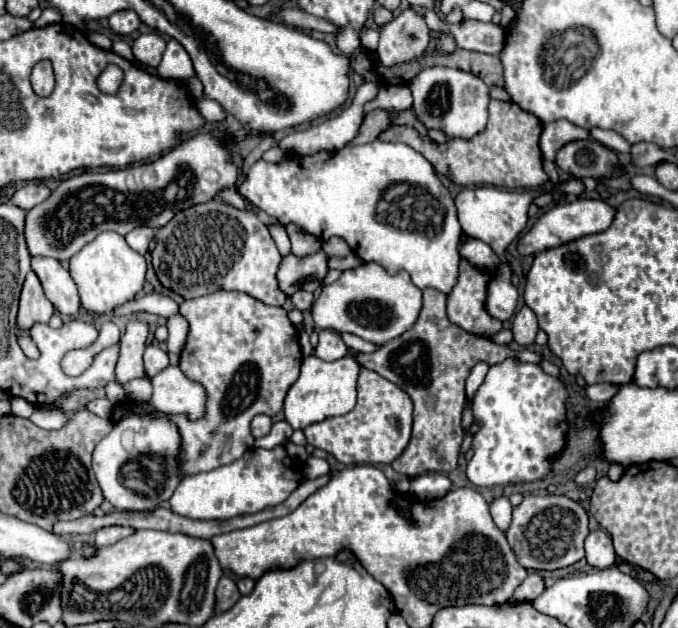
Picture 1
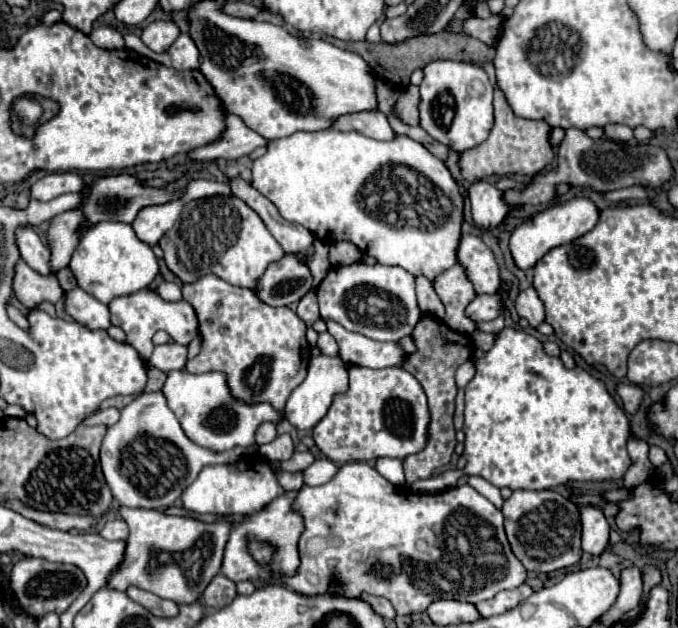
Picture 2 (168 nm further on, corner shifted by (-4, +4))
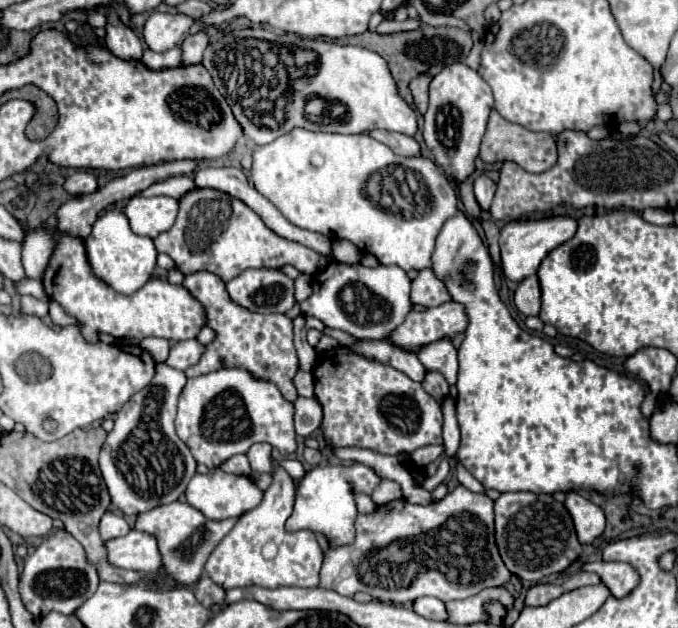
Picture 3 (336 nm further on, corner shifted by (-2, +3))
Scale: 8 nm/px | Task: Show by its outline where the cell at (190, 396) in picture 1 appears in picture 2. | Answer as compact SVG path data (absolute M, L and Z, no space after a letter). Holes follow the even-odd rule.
M169 371L161 391L167 399L169 409L177 415L185 435L209 451L227 451L237 445L253 447L259 423L263 421L277 423L283 417L273 407L267 407L267 403L245 405L239 403L237 399L231 399L227 391L227 379L223 373L217 371L201 375L193 375L189 371Z

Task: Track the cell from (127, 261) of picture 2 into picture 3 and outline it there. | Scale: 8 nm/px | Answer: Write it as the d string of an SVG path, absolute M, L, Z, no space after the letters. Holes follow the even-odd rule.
M111 208L97 218L89 238L85 240L85 246L87 246L89 264L95 276L121 294L137 292L151 278L153 268L157 264L157 250L153 240L147 236L135 234L129 228L129 220L123 214L123 210L117 210L117 208Z

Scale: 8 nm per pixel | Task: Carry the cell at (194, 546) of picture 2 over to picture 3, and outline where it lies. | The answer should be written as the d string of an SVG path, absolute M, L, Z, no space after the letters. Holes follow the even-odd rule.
M171 502L171 504L157 506L157 508L141 514L137 518L135 528L157 536L157 540L161 544L161 554L163 554L163 560L165 560L165 564L163 564L165 574L171 576L175 580L175 584L191 586L201 578L205 560L211 554L211 550L235 526L235 522L237 522L237 518L227 518L227 520L221 520L221 522L207 520L191 504L187 504L187 502Z

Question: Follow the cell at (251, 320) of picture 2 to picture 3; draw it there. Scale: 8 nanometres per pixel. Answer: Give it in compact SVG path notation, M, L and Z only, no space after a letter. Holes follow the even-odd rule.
M195 272L185 276L183 286L205 306L207 310L207 326L211 326L217 332L217 338L207 344L205 356L201 360L187 368L187 378L201 376L205 370L221 370L221 368L245 368L253 376L271 380L277 384L277 388L283 392L283 396L291 402L297 400L293 376L299 370L297 364L297 352L293 346L293 322L285 314L255 314L245 312L245 308L237 308L225 296L225 282L219 276L213 276L211 272Z

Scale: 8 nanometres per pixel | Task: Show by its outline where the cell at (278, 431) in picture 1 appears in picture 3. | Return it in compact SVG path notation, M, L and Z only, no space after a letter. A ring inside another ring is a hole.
M275 466L273 484L263 494L259 506L249 510L239 518L235 528L215 546L205 562L205 572L221 588L245 588L245 586L301 586L315 588L319 586L319 570L323 564L323 550L309 530L285 532L285 520L293 510L293 492L295 484L291 476Z

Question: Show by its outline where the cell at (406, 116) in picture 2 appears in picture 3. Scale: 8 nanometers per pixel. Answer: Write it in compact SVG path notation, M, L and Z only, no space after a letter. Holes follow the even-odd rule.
M419 74L419 76L411 82L411 92L413 92L413 98L415 98L415 106L417 106L417 110L419 110L421 114L427 110L429 82L431 82L431 76L429 76L429 74Z

